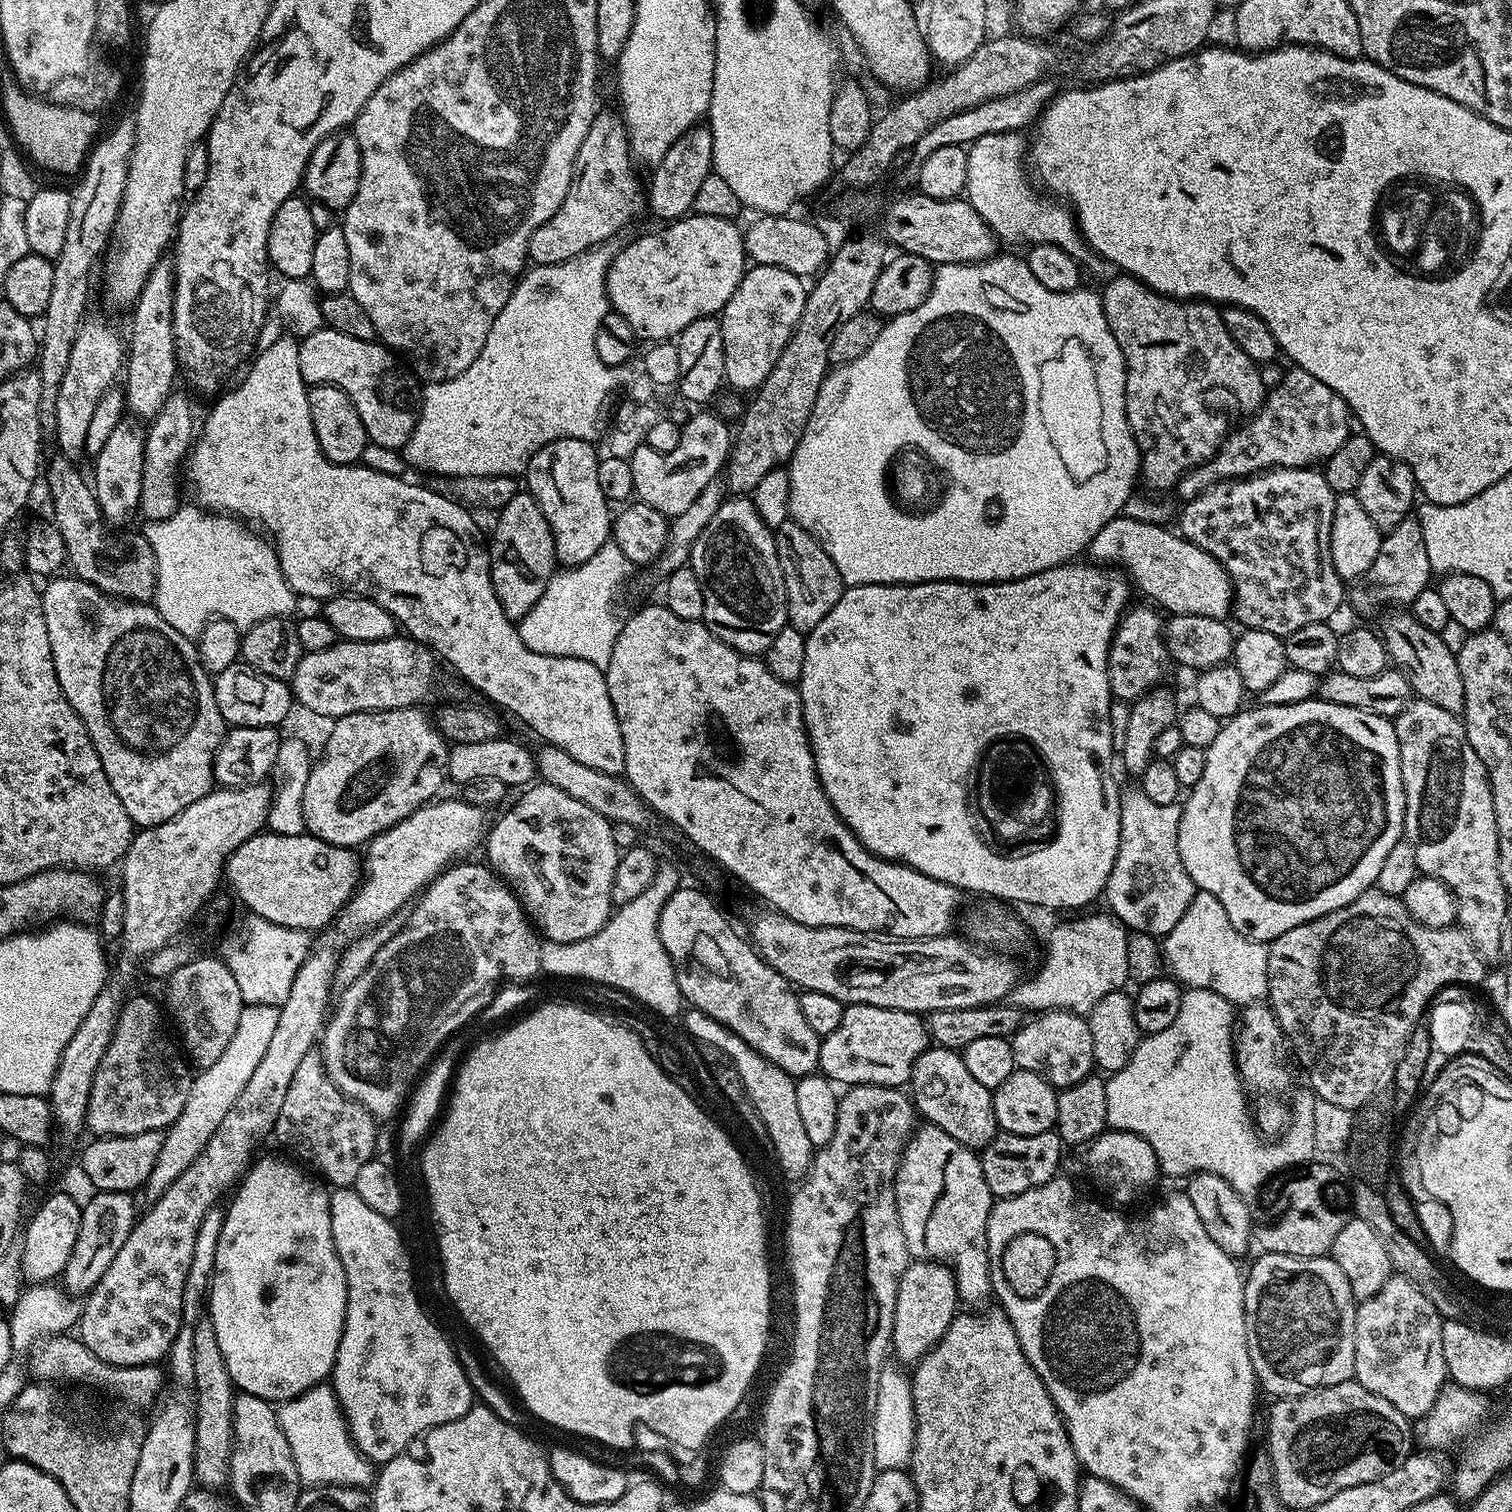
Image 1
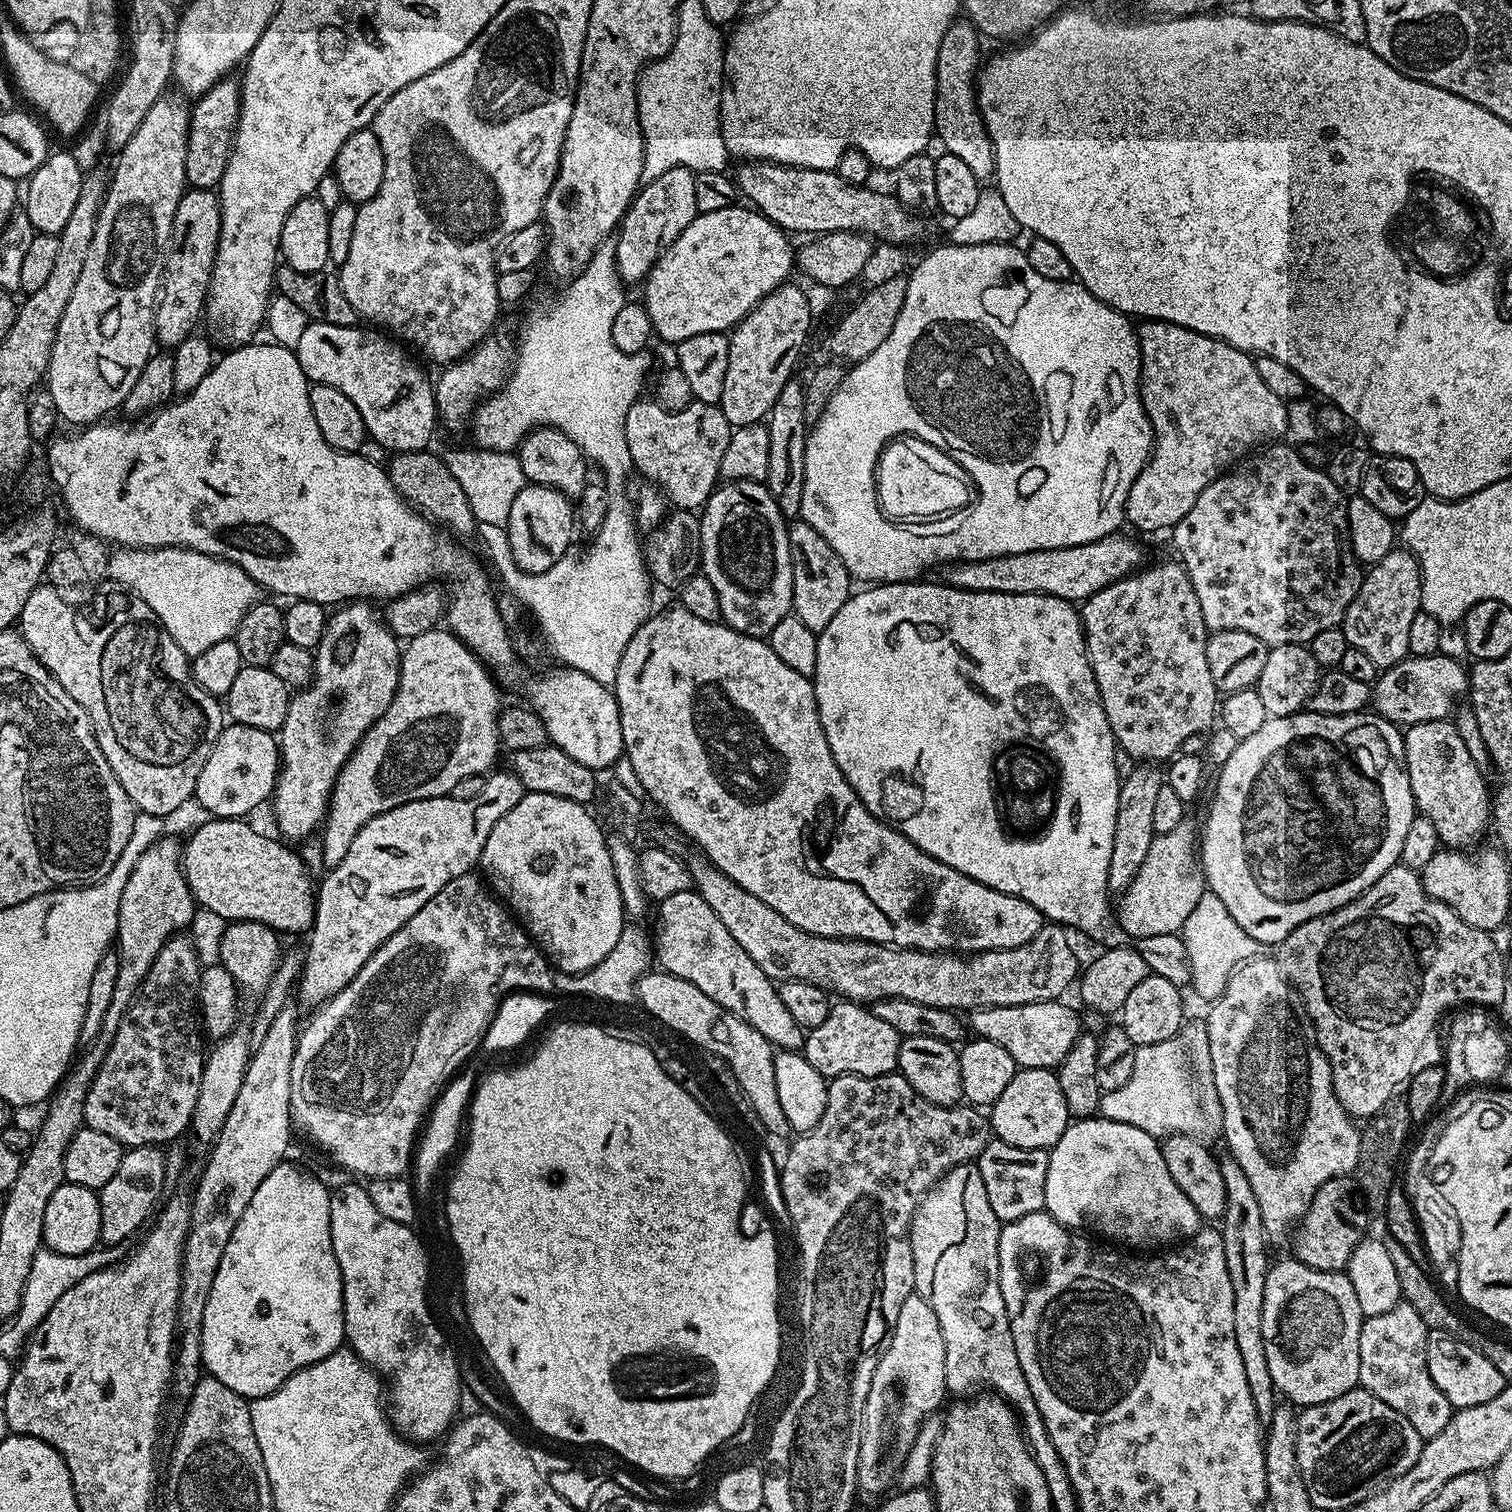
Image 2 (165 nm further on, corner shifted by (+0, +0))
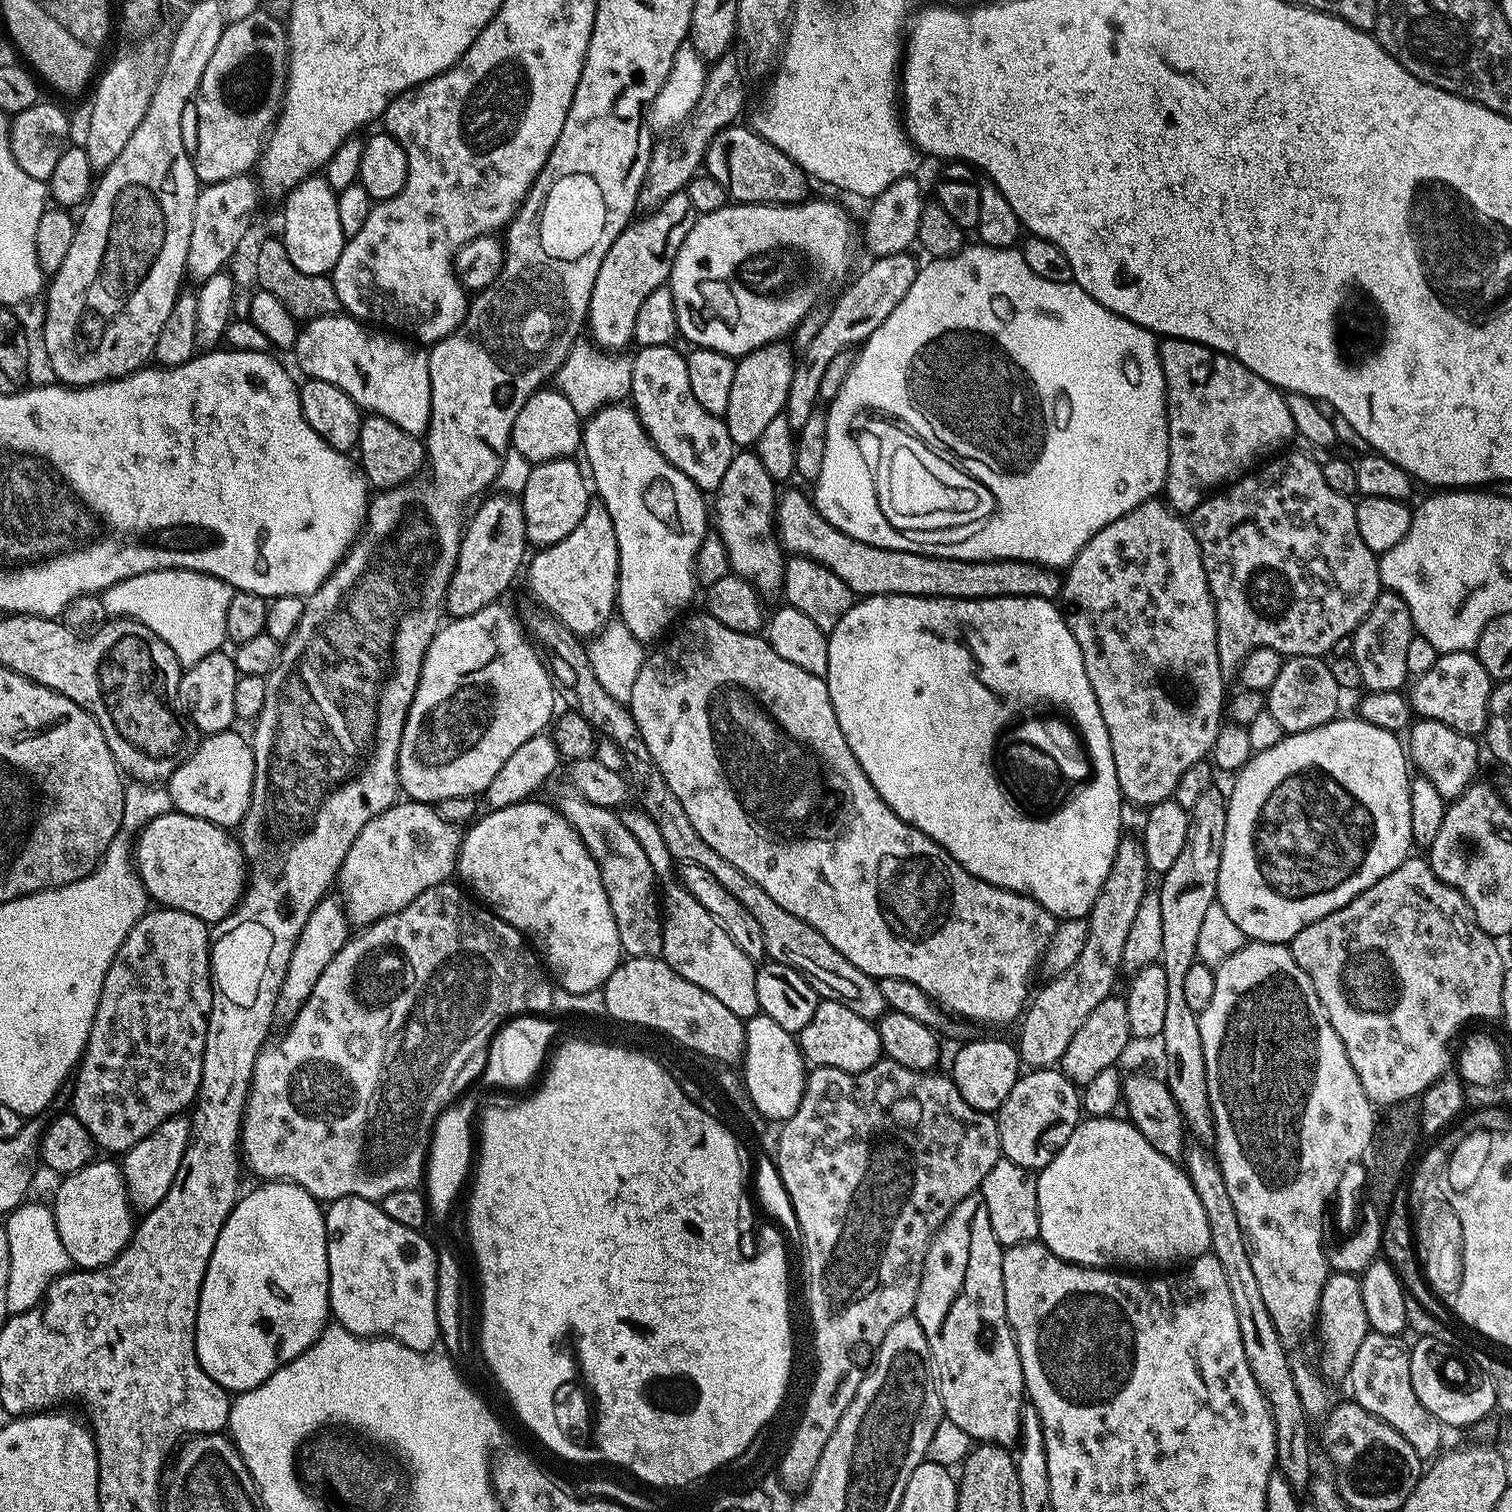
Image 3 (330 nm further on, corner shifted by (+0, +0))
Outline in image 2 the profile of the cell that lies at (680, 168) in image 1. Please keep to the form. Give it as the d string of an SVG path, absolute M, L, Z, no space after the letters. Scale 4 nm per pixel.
M671 168L666 170L666 174L662 174L662 178L643 185L637 191L614 236L616 265L621 280L643 281L658 262L660 255L680 237L686 226L690 226L690 222L694 222L698 215L694 202L695 181L696 173L689 168Z

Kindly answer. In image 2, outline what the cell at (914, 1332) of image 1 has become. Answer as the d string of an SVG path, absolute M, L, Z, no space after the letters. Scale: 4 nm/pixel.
M917 1294L910 1295L906 1298L906 1302L902 1302L902 1310L898 1310L898 1322L894 1325L894 1331L889 1335L886 1341L886 1347L880 1352L880 1361L874 1370L874 1378L870 1382L870 1394L866 1394L866 1402L864 1403L864 1413L860 1416L860 1445L858 1446L858 1478L856 1479L857 1489L861 1493L864 1492L868 1496L876 1496L879 1492L887 1493L891 1484L897 1483L903 1464L910 1454L911 1448L914 1446L915 1439L918 1438L920 1427L923 1426L924 1420L932 1413L941 1411L940 1403L943 1402L944 1396L948 1392L946 1386L946 1346L942 1342L942 1330L938 1330L938 1318L934 1314L931 1306Z

